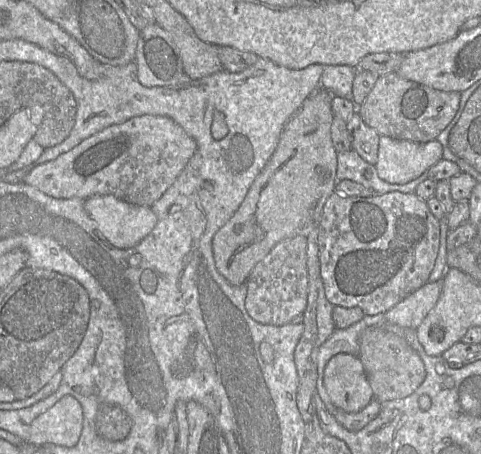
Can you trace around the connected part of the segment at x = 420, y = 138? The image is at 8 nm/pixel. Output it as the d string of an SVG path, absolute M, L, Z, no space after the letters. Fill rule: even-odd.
M397 73L382 75L365 101L358 107L362 120L380 136L426 143L435 140L455 117L461 92L446 92L400 77Z

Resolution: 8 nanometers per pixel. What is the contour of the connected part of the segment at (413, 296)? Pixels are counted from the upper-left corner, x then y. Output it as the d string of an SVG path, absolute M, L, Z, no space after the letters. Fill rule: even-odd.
M443 280L427 282L384 313L389 323L416 329L437 303Z

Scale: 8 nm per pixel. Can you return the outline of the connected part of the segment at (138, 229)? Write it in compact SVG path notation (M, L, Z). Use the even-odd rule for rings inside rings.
M113 195L94 196L85 199L84 208L98 223L109 242L119 249L129 249L136 246L155 227L157 217L152 207L139 206Z

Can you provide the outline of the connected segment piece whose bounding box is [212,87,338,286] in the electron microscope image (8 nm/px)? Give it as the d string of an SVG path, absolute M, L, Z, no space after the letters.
M320 87L286 124L271 159L256 177L232 218L212 240L218 272L233 286L245 284L253 268L280 241L307 236L319 226L324 204L336 192L337 152L332 143L333 94Z

